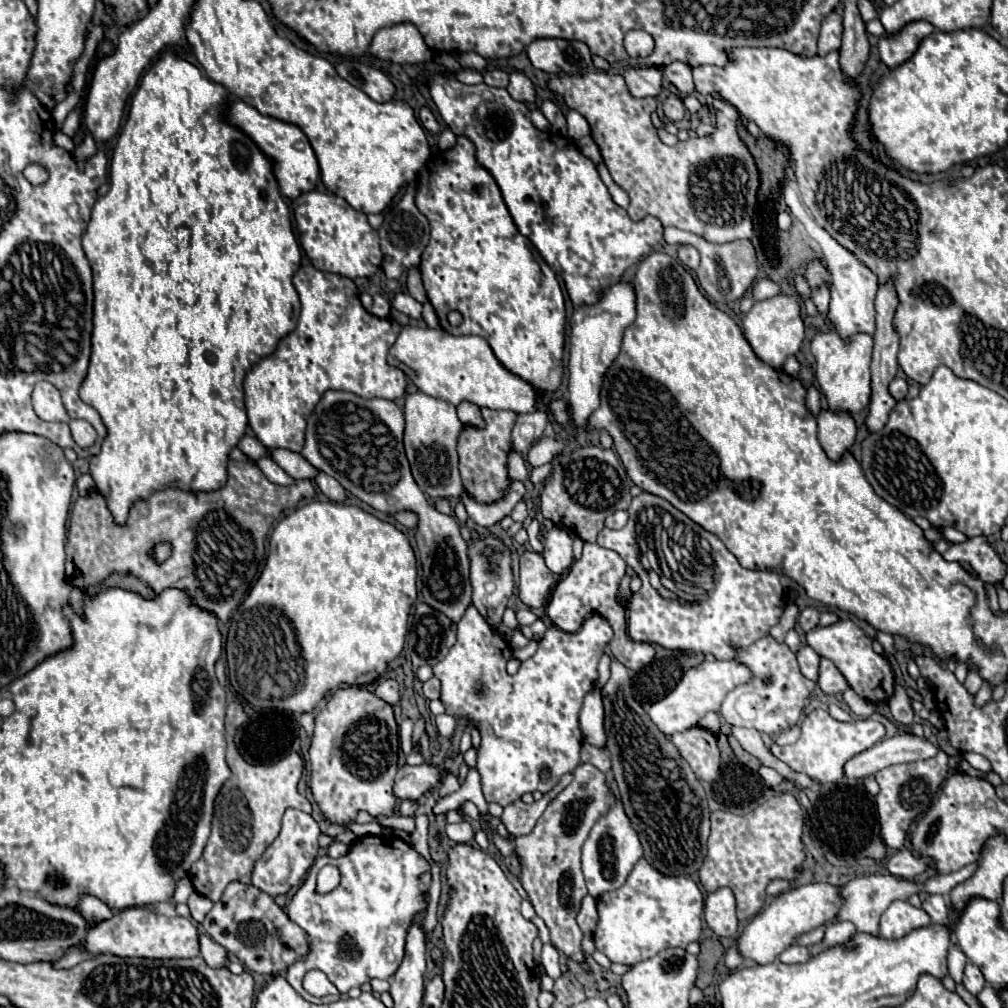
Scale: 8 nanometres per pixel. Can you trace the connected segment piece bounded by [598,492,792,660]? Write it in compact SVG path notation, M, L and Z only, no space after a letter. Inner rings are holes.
M642 492L640 496L636 496L628 508L628 514L630 514L630 520L628 524L622 528L622 530L608 530L604 528L598 536L598 544L604 546L604 548L612 548L616 550L628 566L634 568L634 572L640 576L642 580L642 588L638 592L634 592L628 600L622 600L617 597L617 601L620 601L620 606L624 606L628 610L628 634L634 638L634 640L640 640L640 642L650 642L650 644L660 644L662 648L668 648L668 650L692 650L692 652L702 652L702 654L712 654L716 660L732 660L736 656L736 650L738 648L748 648L752 642L756 642L758 638L764 638L768 636L768 630L772 626L778 624L782 612L784 612L784 590L790 586L790 578L784 576L784 574L776 574L776 572L770 572L770 570L746 570L738 564L736 556L722 544L722 540L706 530L702 530L700 526L696 526L692 520L688 520L682 512L678 512L672 504L668 504L666 500L658 498L658 496L652 496L648 492ZM644 508L662 508L666 510L668 514L672 514L674 520L678 522L684 522L686 526L690 526L700 538L706 538L712 546L712 560L716 560L716 572L714 572L714 580L716 580L716 588L712 588L712 592L708 592L708 600L700 600L700 604L680 604L680 600L666 600L662 598L650 584L648 584L648 572L644 572L644 568L640 568L640 552L638 552L638 542L636 542L636 520L638 520L638 512L644 510Z

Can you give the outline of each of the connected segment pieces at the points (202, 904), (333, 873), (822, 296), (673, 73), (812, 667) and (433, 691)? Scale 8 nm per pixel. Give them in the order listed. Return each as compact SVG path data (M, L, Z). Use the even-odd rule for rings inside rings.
M192 892L190 900L188 900L188 906L190 906L192 918L194 918L196 922L202 922L204 916L212 910L212 902L210 902L206 896L200 896L198 892Z
M324 866L324 868L318 872L316 894L326 894L326 892L330 892L338 882L340 882L340 872L338 872L338 868Z
M830 286L818 288L818 290L812 294L812 300L814 300L818 312L820 312L822 316L826 316L826 312L828 312L828 302L830 302Z
M672 62L664 66L664 76L682 92L682 94L692 94L694 92L694 82L692 82L692 68L684 62Z
M802 646L800 652L796 654L798 656L798 664L800 664L800 670L806 678L810 680L818 680L818 666L820 666L820 656L810 648L810 646Z
M434 676L430 680L426 680L422 684L422 694L428 698L428 700L436 700L440 698L440 680L436 680Z

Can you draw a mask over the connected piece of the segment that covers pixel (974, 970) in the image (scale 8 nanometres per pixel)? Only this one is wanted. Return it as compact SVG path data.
M968 962L968 964L966 964L966 970L964 970L964 980L962 980L962 984L966 986L966 990L968 990L970 994L976 996L976 994L982 992L982 988L986 986L986 980L984 980L980 968Z

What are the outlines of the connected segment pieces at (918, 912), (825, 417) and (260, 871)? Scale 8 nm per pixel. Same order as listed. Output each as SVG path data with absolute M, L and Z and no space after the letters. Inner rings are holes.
M896 900L886 908L886 912L880 918L880 936L886 940L896 940L916 928L930 924L932 920L922 908L914 908L908 902Z
M822 410L818 416L818 440L830 460L840 460L856 440L856 424L852 416Z
M288 808L284 812L282 830L280 830L278 838L266 848L266 852L260 856L260 860L254 866L252 884L256 888L268 892L270 896L286 894L292 886L300 884L300 880L304 878L304 874L312 866L312 862L314 862L314 858L320 850L318 836L320 836L320 828L310 814L306 814L302 810L296 810L296 808Z

